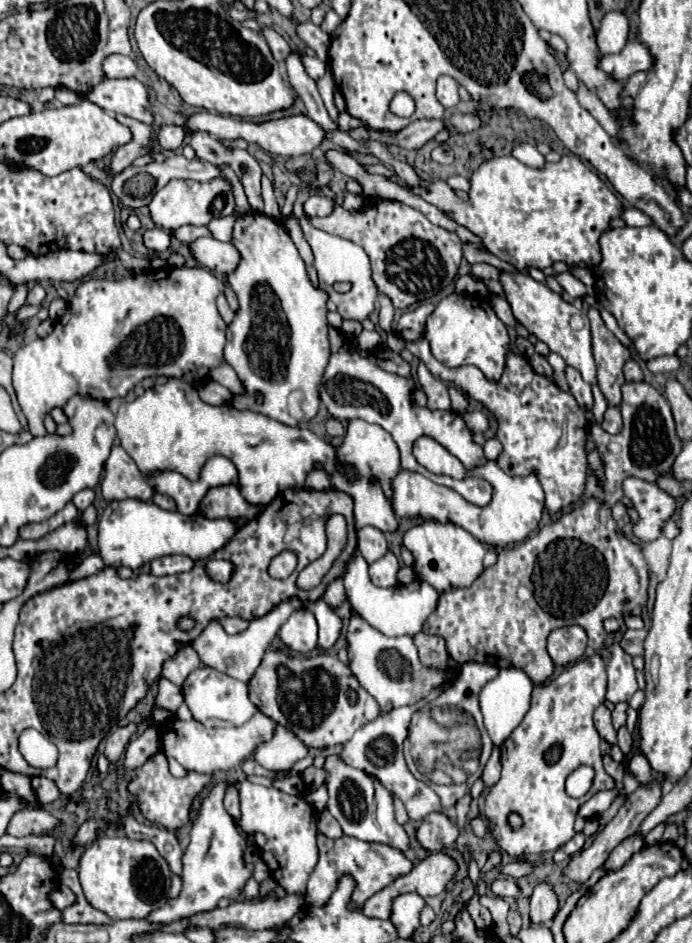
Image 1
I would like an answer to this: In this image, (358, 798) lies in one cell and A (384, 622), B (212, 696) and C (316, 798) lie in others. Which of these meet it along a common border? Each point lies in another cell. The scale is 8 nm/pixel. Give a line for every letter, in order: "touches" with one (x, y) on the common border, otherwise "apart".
A: apart
B: apart
C: touches (328, 795)

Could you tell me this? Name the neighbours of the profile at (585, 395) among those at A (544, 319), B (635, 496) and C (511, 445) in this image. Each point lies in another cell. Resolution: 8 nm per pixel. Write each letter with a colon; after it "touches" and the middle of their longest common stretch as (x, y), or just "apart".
A: touches (580, 374)
B: apart
C: touches (574, 398)

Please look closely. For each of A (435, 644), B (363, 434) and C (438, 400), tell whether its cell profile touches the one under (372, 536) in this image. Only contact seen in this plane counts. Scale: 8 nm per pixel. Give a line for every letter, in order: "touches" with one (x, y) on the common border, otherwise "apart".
A: apart
B: touches (371, 526)
C: apart

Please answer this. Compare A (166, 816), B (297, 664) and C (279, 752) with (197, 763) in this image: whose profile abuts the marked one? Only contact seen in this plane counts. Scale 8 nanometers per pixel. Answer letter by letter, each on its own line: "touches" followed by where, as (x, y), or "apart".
A: touches (200, 772)
B: touches (267, 716)
C: touches (264, 740)

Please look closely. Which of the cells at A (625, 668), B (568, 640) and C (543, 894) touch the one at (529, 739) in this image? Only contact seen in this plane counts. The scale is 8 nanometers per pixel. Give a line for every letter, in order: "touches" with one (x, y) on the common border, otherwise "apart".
A: touches (606, 681)
B: touches (577, 661)
C: apart

